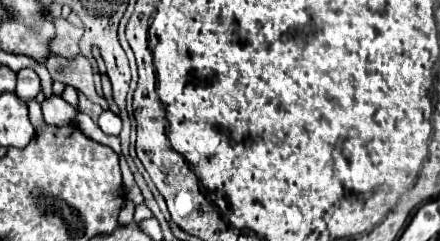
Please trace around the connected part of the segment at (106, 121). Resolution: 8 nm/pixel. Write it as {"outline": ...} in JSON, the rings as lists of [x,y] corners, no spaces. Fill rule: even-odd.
{"outline":[[[110,109],[104,111],[104,113],[100,115],[98,125],[100,125],[100,129],[102,129],[104,133],[108,133],[108,135],[118,135],[120,129],[122,129],[122,121],[120,121],[120,117],[114,115]]]}

